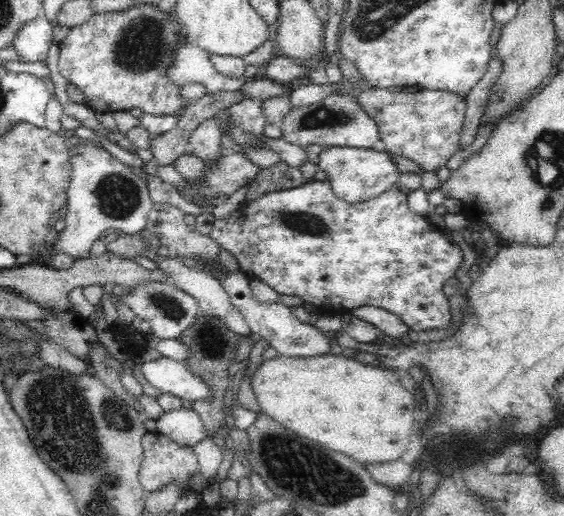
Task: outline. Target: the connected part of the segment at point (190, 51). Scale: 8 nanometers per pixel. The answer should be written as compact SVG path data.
M181 29L181 45L175 51L173 65L168 71L168 77L172 84L176 84L181 89L198 83L204 87L206 96L216 96L217 94L237 92L247 79L230 79L218 72L211 61L209 51L201 49L196 43L191 43L187 37L187 32Z

